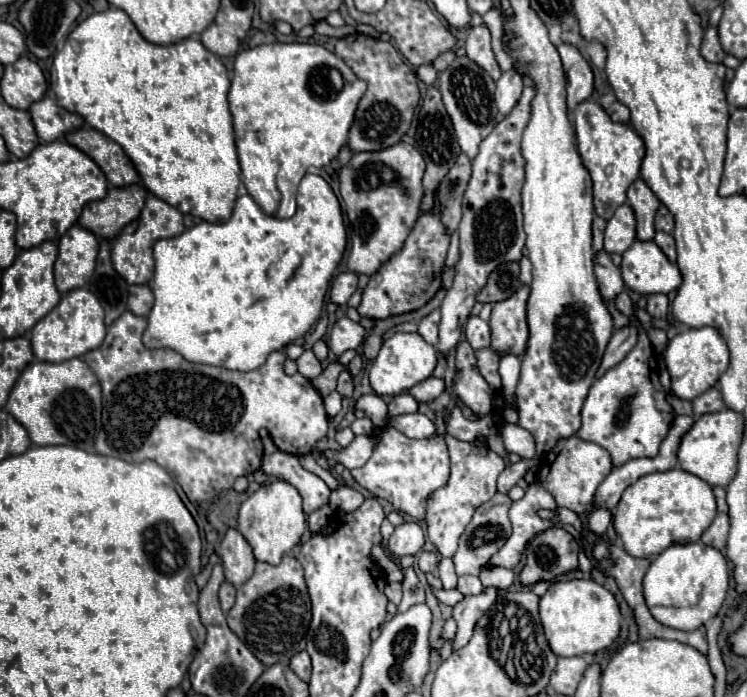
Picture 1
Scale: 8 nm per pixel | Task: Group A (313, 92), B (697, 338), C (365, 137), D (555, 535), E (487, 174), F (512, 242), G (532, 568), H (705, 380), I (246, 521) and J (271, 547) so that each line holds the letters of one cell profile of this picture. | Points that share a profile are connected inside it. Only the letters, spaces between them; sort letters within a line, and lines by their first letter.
A
B H
C
D G
E F
I J

